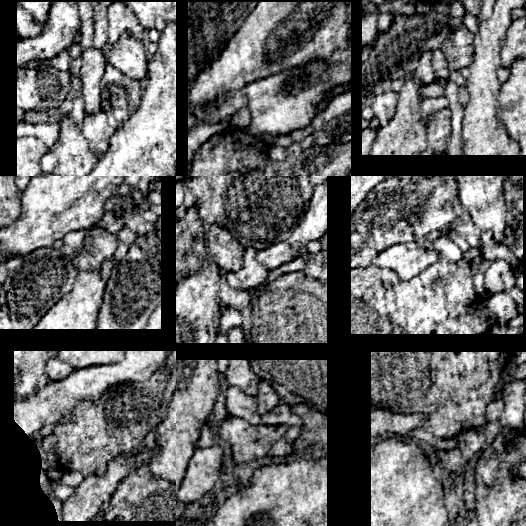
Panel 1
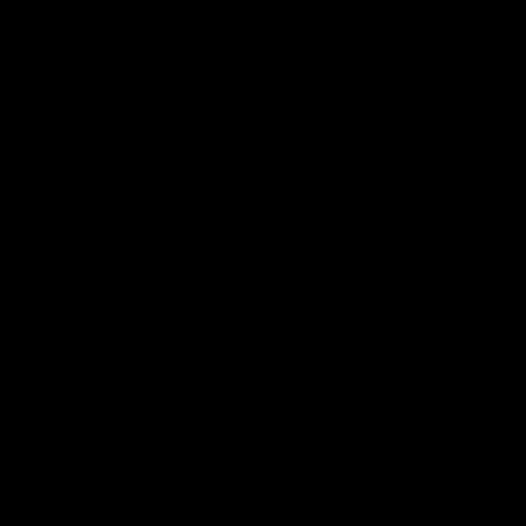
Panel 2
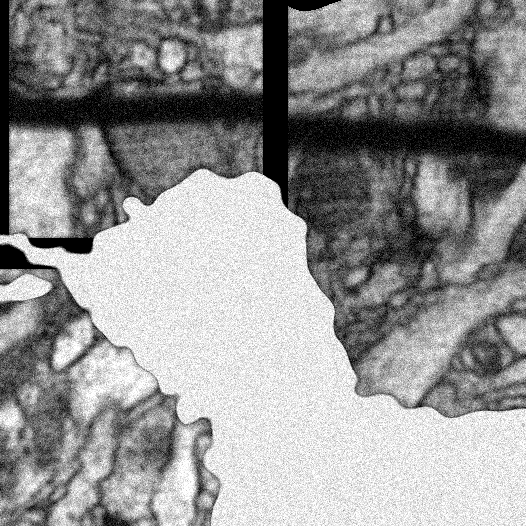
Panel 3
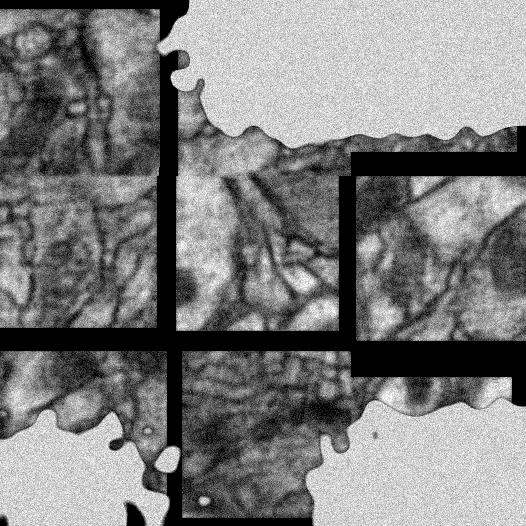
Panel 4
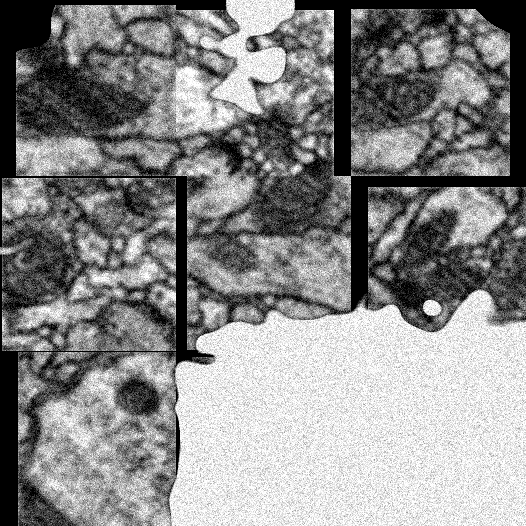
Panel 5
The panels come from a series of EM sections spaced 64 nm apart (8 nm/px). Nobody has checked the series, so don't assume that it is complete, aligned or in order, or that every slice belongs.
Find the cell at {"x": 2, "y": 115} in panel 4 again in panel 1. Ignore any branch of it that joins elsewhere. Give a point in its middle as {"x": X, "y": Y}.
{"x": 439, "y": 88}

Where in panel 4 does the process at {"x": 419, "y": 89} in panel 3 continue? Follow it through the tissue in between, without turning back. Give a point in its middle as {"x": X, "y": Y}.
{"x": 21, "y": 68}

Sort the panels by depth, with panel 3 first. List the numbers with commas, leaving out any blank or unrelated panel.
3, 1, 4, 5

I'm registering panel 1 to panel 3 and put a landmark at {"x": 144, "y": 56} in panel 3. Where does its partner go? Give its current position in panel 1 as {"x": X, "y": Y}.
{"x": 505, "y": 305}

